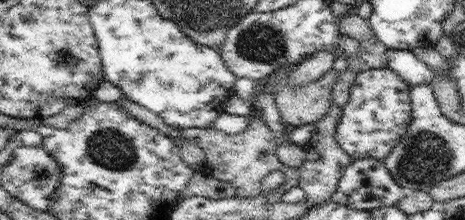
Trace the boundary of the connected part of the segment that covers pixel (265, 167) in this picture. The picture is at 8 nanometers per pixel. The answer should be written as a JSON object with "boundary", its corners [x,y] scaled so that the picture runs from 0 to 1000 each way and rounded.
{"boundary":[[[555,509],[540,527],[533,586],[525,605],[503,614],[503,623],[465,595],[460,573],[443,586],[400,582],[389,595],[400,636],[422,636],[424,659],[441,691],[441,777],[456,805],[501,836],[505,845],[505,891],[542,900],[559,886],[568,805],[591,773],[606,777],[615,795],[615,818],[596,864],[587,864],[583,882],[572,882],[576,909],[600,918],[613,868],[628,855],[628,845],[647,841],[641,773],[634,759],[619,759],[596,714],[598,655],[589,645],[572,550]]]}

